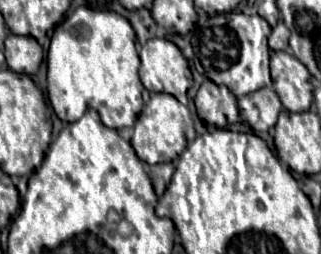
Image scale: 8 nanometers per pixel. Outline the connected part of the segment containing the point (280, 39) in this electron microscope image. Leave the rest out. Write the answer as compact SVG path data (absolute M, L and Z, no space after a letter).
M279 21L277 25L272 28L272 33L268 39L269 47L274 50L287 50L289 48L290 31L283 21Z

